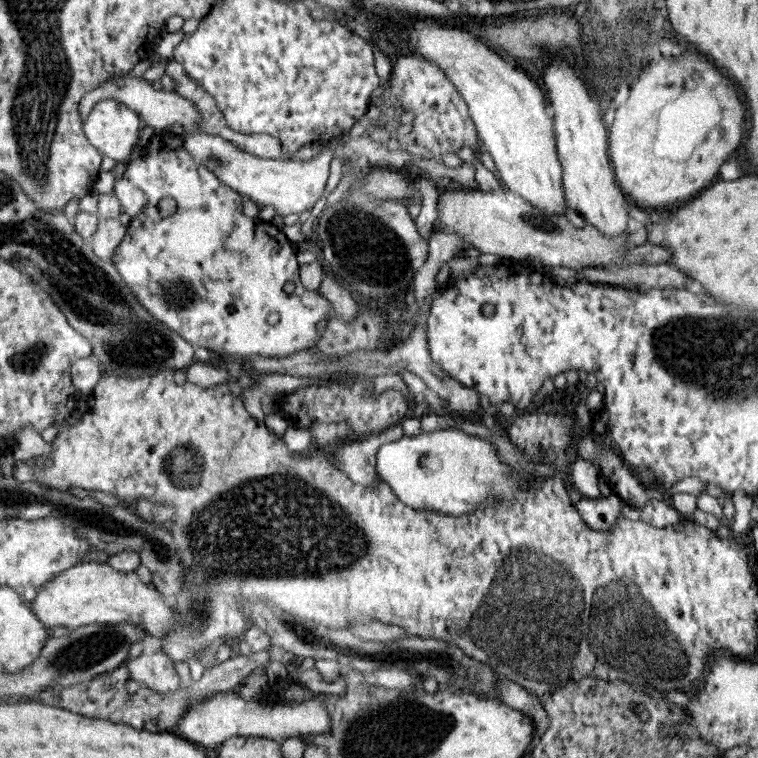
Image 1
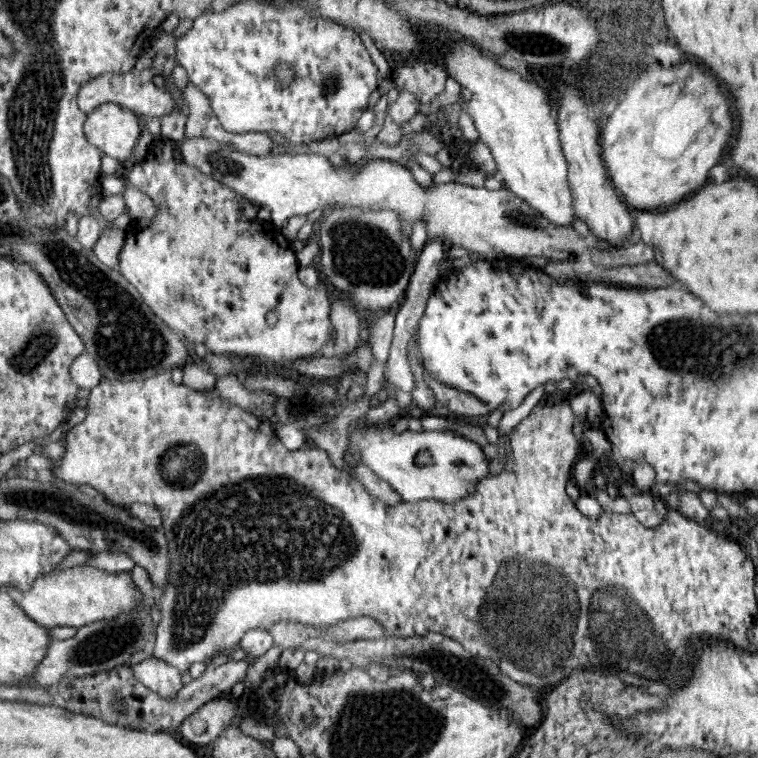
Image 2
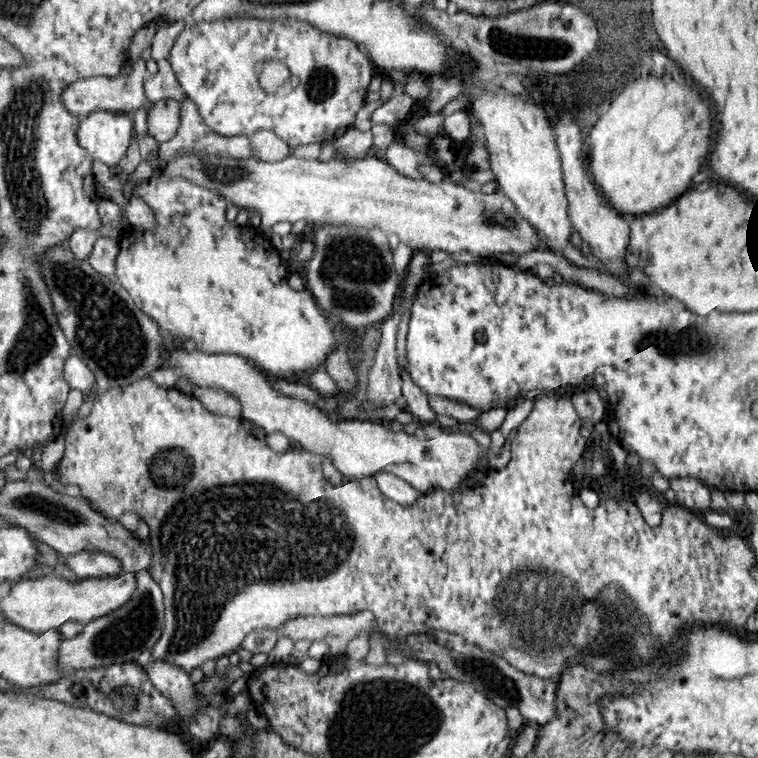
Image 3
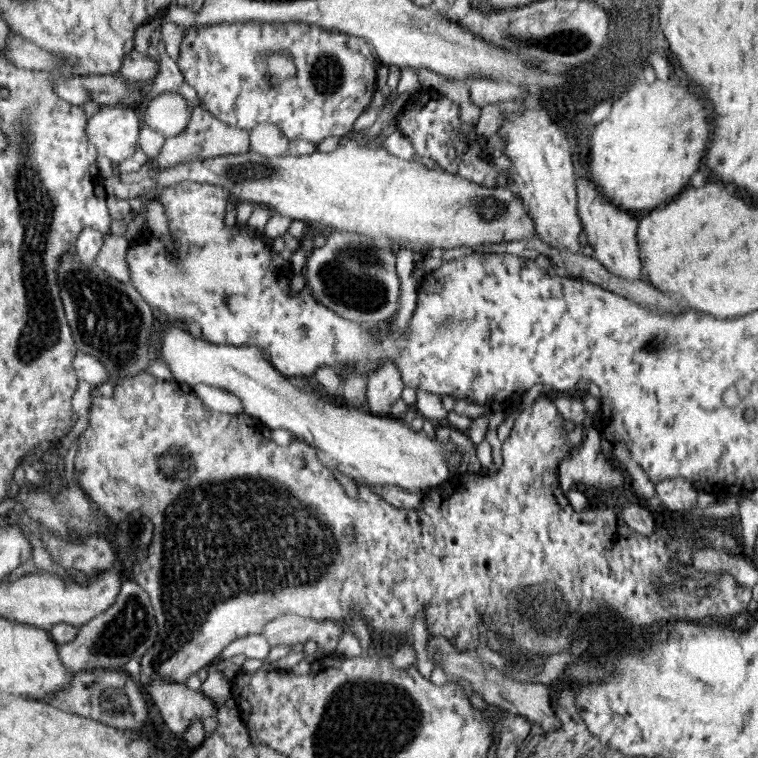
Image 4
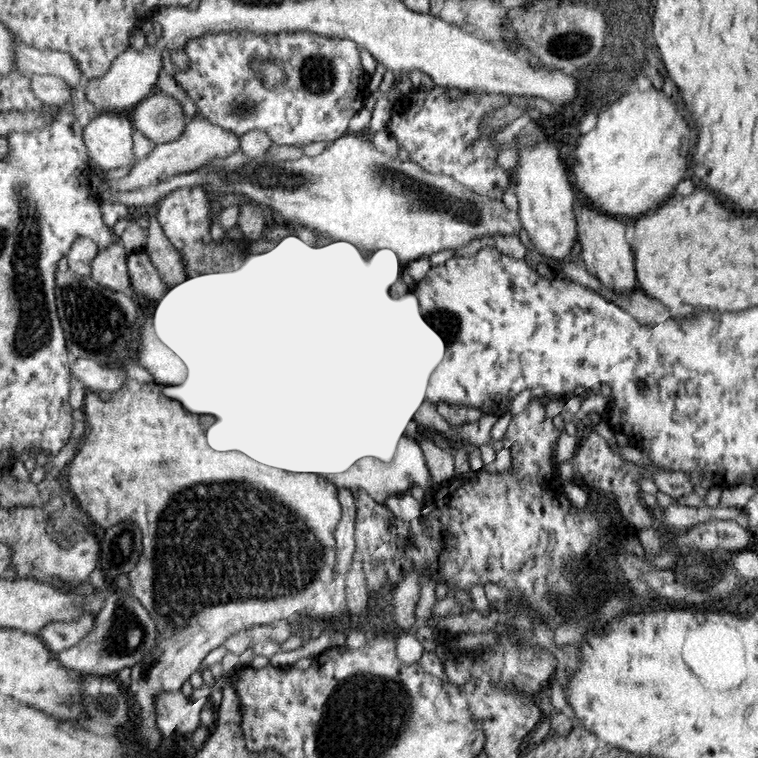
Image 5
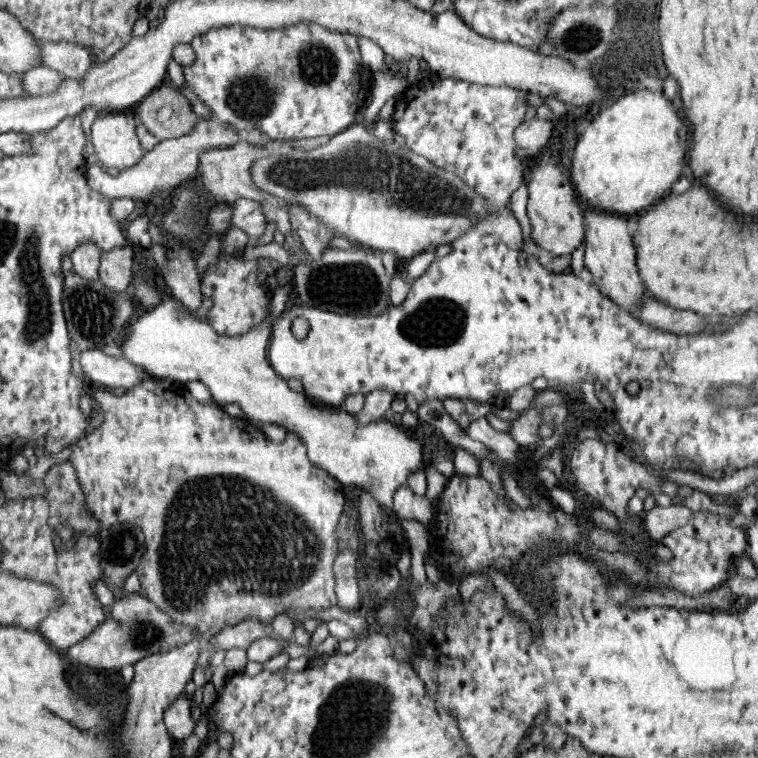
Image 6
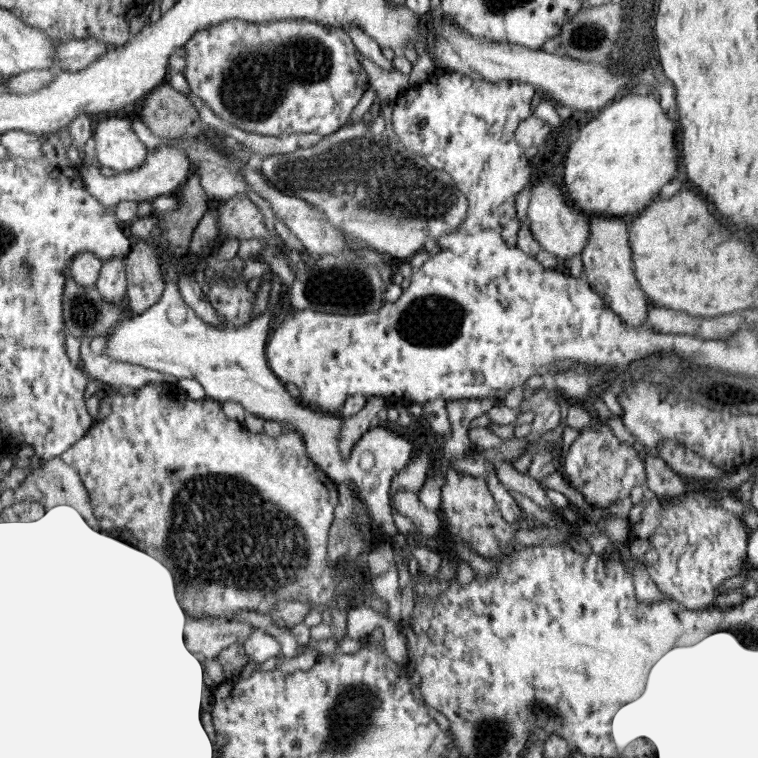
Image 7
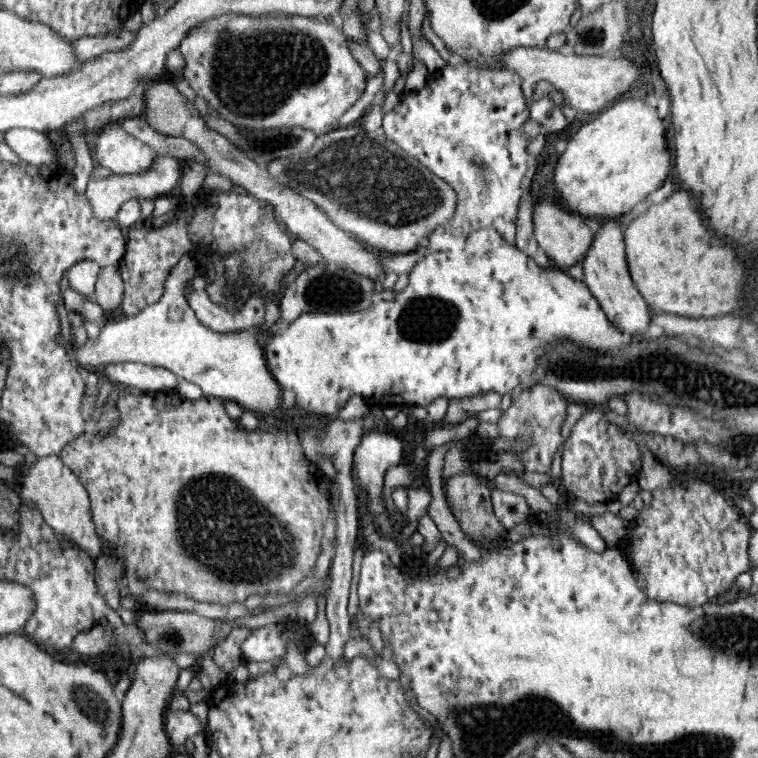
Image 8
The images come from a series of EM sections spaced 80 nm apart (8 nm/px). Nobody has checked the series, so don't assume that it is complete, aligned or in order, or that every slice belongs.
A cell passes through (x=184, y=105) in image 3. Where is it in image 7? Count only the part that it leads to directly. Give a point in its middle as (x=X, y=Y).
(x=167, y=168)

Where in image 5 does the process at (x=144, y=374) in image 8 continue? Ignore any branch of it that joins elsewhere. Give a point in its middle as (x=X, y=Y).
(x=95, y=377)

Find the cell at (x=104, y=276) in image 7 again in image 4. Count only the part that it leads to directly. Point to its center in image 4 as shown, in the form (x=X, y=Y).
(x=113, y=259)

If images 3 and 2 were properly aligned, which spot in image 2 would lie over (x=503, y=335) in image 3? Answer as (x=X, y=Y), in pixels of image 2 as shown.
(x=511, y=331)

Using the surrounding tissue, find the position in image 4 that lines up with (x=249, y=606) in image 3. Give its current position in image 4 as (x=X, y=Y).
(x=241, y=610)

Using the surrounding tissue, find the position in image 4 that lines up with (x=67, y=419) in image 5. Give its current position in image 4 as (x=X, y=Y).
(x=73, y=414)

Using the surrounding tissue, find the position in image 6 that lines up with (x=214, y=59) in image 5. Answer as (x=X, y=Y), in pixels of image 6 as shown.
(x=220, y=54)

